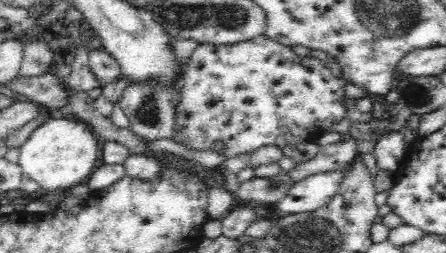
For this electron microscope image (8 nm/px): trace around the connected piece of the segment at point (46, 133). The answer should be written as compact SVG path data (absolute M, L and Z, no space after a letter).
M69 115L63 118L47 117L20 148L18 164L22 174L35 180L40 190L59 190L83 183L94 172L95 165L99 165L97 152L100 140L81 119Z

